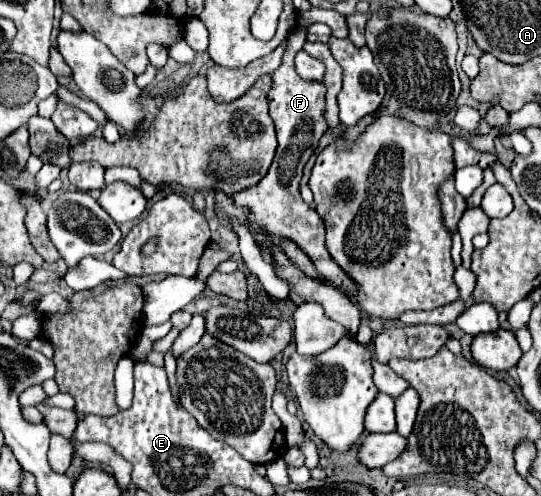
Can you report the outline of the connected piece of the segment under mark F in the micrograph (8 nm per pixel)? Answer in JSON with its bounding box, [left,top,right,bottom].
[234,28,358,298]

